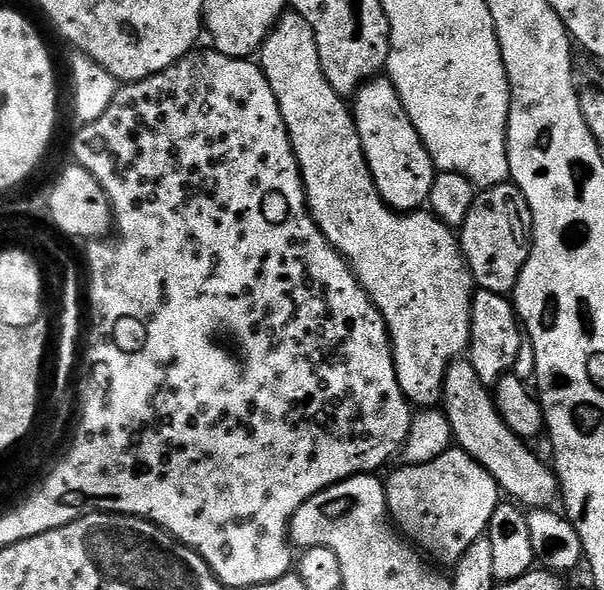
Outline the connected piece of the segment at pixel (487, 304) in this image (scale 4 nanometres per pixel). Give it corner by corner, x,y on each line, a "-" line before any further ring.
478,288
472,298
470,310
470,347
468,359
472,370
488,386
493,386
501,376
507,375
510,368
518,360
518,355
524,352
524,332
520,327
518,314
510,296
492,294
492,290

